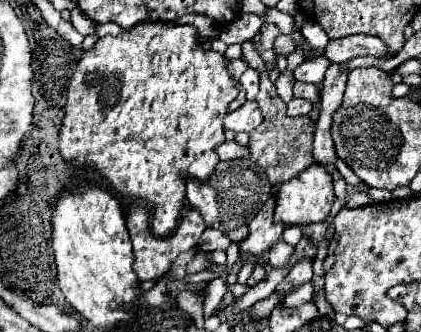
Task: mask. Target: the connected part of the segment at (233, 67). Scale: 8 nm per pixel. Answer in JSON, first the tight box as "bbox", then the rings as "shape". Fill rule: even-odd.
{"bbox":[226,58,248,88],"shape":[[[234,58],[234,60],[228,60],[226,62],[226,66],[228,66],[228,72],[230,72],[230,76],[232,76],[232,80],[236,82],[236,86],[240,88],[240,74],[244,74],[242,70],[246,70],[248,68],[248,64],[240,64],[240,58]]]}

